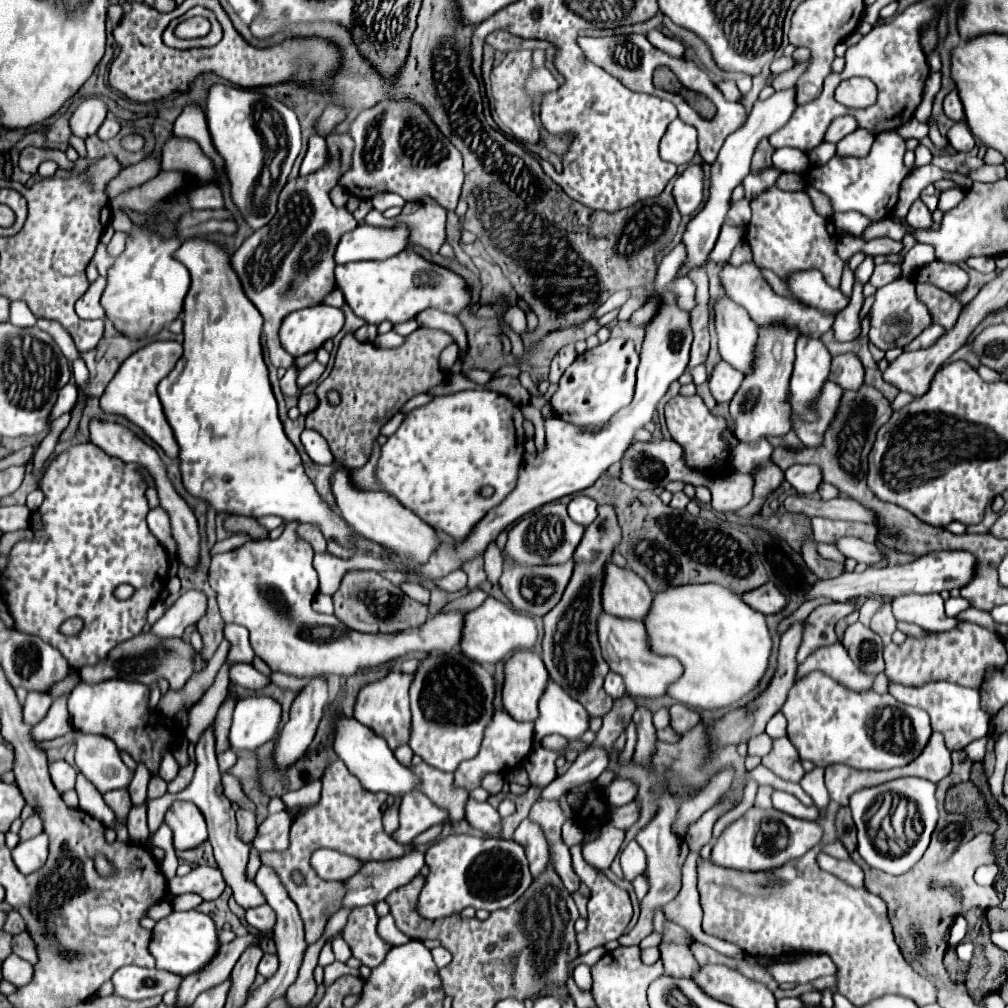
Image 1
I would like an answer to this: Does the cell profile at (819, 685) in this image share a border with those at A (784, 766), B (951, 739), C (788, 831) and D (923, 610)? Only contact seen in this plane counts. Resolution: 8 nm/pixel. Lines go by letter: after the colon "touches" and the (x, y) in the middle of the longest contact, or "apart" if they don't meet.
A: touches (794, 747)
B: touches (915, 706)
C: apart
D: apart

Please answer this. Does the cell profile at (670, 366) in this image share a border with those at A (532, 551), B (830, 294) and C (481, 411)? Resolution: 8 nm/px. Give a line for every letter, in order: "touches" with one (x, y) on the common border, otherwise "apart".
A: touches (532, 510)
B: apart
C: touches (499, 503)

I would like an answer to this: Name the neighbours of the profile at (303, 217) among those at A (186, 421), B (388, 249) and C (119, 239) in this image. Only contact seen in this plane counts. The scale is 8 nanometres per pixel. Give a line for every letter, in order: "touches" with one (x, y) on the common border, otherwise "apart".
A: touches (243, 288)
B: touches (338, 244)
C: apart

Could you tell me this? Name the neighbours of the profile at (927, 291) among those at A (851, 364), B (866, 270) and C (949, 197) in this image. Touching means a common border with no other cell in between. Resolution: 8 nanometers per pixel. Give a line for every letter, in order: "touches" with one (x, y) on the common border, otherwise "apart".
A: apart
B: apart
C: apart

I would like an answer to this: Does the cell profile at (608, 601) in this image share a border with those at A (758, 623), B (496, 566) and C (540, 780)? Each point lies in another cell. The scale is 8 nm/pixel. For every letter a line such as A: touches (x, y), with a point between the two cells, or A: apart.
A: touches (649, 607)
B: apart
C: apart

